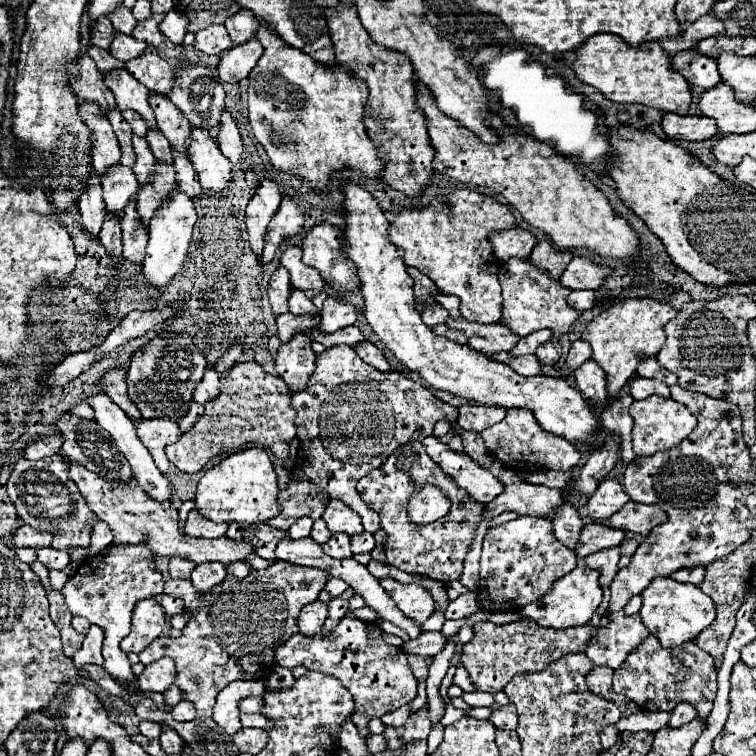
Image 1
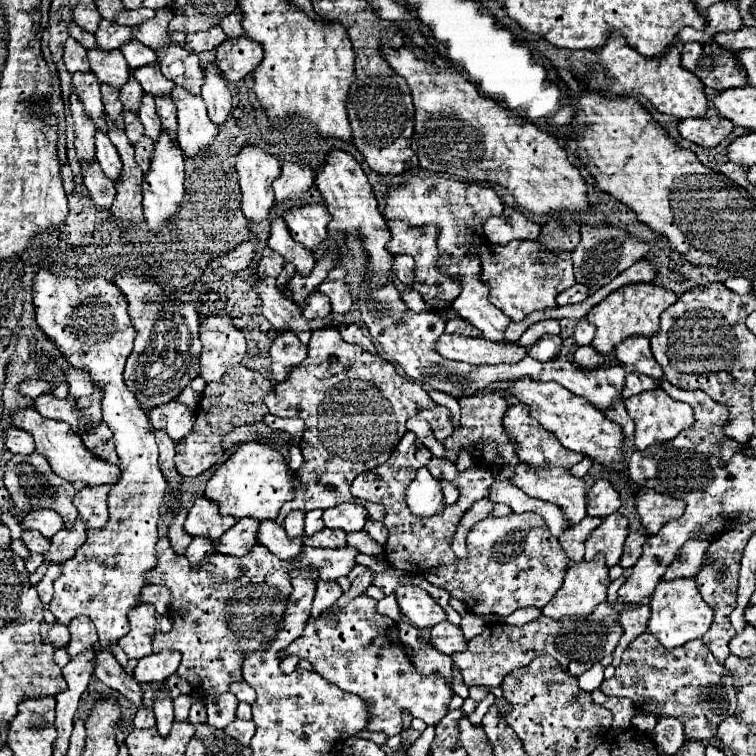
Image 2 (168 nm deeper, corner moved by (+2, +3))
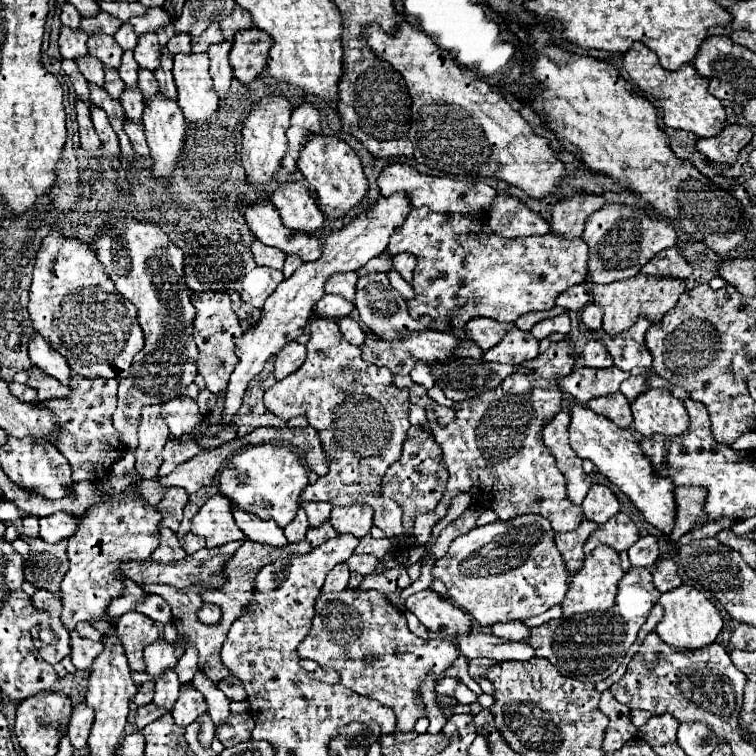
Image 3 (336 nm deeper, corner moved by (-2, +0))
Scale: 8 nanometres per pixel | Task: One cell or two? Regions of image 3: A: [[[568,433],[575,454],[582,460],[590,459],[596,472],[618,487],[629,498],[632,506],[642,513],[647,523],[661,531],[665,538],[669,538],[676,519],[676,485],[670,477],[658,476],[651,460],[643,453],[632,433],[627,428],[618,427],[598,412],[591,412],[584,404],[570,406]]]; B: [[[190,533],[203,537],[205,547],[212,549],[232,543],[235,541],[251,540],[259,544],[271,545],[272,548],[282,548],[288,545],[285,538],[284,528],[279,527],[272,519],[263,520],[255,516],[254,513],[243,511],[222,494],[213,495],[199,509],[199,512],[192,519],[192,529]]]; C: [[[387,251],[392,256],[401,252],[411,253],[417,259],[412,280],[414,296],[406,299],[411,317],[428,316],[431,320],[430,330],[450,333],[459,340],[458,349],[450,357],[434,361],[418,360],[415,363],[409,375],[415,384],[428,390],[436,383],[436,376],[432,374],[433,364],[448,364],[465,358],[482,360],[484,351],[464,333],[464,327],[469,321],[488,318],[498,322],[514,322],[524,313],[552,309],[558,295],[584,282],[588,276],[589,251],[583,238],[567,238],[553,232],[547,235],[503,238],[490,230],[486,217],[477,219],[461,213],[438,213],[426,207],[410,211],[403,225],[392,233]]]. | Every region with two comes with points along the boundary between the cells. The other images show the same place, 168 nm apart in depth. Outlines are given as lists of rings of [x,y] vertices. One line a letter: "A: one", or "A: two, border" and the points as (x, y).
A: one
B: two, border (231, 503), (232, 517), (246, 539)
C: one

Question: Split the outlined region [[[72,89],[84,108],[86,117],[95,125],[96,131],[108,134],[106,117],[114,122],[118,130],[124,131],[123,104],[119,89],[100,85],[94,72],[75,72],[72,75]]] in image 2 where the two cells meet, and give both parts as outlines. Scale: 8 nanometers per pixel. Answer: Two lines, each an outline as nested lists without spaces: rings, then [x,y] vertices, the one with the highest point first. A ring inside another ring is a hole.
[[[75,72],[72,75],[72,89],[81,102],[86,117],[95,125],[96,131],[108,134],[106,113],[100,94],[100,82],[94,72]]]
[[[100,85],[100,94],[106,117],[114,122],[118,130],[124,131],[124,108],[120,102],[119,89],[114,86]]]

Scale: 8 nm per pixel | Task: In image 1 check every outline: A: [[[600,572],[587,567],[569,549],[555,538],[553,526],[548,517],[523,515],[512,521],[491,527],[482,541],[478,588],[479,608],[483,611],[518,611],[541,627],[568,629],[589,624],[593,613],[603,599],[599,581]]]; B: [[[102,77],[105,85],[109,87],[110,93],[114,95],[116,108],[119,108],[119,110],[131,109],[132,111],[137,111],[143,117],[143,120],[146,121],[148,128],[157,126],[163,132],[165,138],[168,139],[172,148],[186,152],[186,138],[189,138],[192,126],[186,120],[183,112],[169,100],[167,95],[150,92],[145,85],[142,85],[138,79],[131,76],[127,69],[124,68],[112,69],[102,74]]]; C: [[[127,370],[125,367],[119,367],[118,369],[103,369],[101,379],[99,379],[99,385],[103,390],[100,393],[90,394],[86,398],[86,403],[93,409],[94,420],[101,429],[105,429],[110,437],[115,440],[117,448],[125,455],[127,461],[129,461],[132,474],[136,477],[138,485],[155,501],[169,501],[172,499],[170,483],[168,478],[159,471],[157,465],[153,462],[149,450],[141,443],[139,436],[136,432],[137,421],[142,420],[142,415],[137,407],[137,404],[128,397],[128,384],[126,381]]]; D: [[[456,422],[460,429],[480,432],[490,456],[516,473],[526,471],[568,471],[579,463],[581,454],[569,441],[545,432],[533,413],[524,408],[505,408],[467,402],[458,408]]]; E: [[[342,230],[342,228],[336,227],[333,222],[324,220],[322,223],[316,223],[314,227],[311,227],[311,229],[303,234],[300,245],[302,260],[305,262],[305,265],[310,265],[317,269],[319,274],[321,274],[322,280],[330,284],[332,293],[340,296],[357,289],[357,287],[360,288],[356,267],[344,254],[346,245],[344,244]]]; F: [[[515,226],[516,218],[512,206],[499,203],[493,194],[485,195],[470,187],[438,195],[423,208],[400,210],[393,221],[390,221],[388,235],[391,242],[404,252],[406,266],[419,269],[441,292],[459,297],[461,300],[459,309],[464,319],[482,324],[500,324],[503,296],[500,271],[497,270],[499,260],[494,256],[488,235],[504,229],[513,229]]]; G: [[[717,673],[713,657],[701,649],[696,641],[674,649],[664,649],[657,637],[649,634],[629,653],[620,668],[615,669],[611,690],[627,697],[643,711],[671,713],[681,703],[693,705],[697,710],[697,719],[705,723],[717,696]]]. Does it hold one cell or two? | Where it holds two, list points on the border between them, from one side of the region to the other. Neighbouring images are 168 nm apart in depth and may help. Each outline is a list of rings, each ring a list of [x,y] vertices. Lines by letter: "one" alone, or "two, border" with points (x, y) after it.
A: two, border (579, 561), (569, 572), (561, 576), (540, 599), (527, 603), (519, 611)
B: two, border (150, 92), (148, 94), (148, 104), (154, 115), (156, 125)
C: two, border (103, 390), (124, 414), (135, 423)
D: two, border (506, 410), (504, 416), (498, 422), (480, 432)
E: one
F: one
G: one

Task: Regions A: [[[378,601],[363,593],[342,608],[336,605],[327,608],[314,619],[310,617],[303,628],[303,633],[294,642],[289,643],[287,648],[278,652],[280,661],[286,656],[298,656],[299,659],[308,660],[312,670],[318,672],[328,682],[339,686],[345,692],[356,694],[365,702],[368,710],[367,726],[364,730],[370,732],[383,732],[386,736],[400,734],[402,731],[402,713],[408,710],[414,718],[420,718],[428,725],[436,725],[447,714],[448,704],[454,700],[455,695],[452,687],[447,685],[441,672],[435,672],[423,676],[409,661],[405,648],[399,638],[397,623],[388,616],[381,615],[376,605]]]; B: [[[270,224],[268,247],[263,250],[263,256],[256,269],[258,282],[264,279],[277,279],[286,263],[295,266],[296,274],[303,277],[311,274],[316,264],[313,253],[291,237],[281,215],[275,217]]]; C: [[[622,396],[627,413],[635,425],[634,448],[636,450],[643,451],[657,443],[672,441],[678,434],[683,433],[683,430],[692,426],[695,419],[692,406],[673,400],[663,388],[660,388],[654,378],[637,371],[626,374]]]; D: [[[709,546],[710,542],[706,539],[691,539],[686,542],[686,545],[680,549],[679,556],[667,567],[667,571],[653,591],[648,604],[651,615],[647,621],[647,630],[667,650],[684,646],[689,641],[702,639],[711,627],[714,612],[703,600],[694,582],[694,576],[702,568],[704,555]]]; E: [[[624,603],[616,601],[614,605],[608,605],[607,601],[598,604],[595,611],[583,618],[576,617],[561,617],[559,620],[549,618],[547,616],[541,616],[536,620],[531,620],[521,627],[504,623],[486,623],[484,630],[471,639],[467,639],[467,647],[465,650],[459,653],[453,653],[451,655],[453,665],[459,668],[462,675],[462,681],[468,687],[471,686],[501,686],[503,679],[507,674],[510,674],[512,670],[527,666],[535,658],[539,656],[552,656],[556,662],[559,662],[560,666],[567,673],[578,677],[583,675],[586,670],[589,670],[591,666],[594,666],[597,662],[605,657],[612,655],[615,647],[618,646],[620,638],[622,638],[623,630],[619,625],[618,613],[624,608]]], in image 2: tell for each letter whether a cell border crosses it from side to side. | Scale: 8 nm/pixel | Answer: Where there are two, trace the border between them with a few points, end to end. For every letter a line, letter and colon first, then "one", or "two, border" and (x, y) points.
A: one
B: two, border (267, 247), (277, 252), (286, 262)
C: two, border (659, 387), (645, 390), (624, 399)
D: two, border (661, 579), (670, 580), (681, 577), (691, 577), (693, 579)
E: one

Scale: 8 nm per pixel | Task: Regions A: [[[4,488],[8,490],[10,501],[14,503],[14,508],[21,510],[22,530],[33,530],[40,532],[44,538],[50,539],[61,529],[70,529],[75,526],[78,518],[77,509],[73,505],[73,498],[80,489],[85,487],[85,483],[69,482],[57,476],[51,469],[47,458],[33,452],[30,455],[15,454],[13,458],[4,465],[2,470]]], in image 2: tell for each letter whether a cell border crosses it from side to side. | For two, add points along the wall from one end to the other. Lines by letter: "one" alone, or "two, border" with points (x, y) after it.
A: two, border (22, 514), (34, 509), (52, 509), (62, 520), (63, 528)

